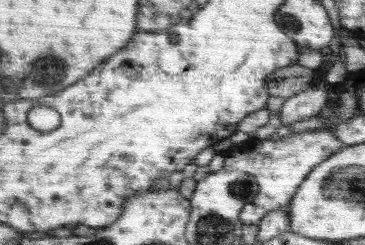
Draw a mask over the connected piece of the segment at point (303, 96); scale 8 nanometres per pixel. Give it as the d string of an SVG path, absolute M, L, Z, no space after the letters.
M314 82L307 90L287 98L278 111L278 118L282 125L287 126L316 117L327 105L328 97L325 87Z

